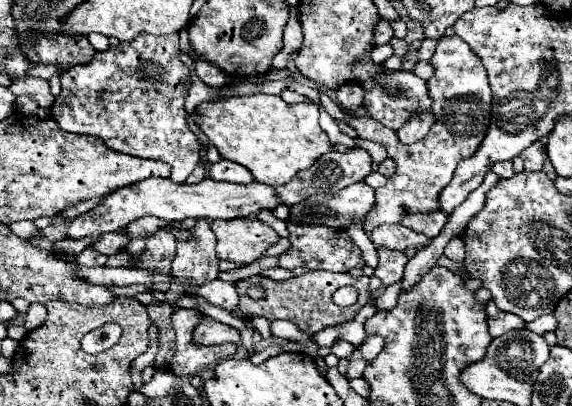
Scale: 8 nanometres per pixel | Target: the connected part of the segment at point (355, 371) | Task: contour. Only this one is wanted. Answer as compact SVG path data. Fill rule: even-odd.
M355 349L355 351L353 351L353 355L351 355L351 361L349 361L349 367L347 367L345 377L347 377L349 381L351 381L351 379L355 379L355 377L363 377L365 365L367 365L367 361L361 357L359 349Z

